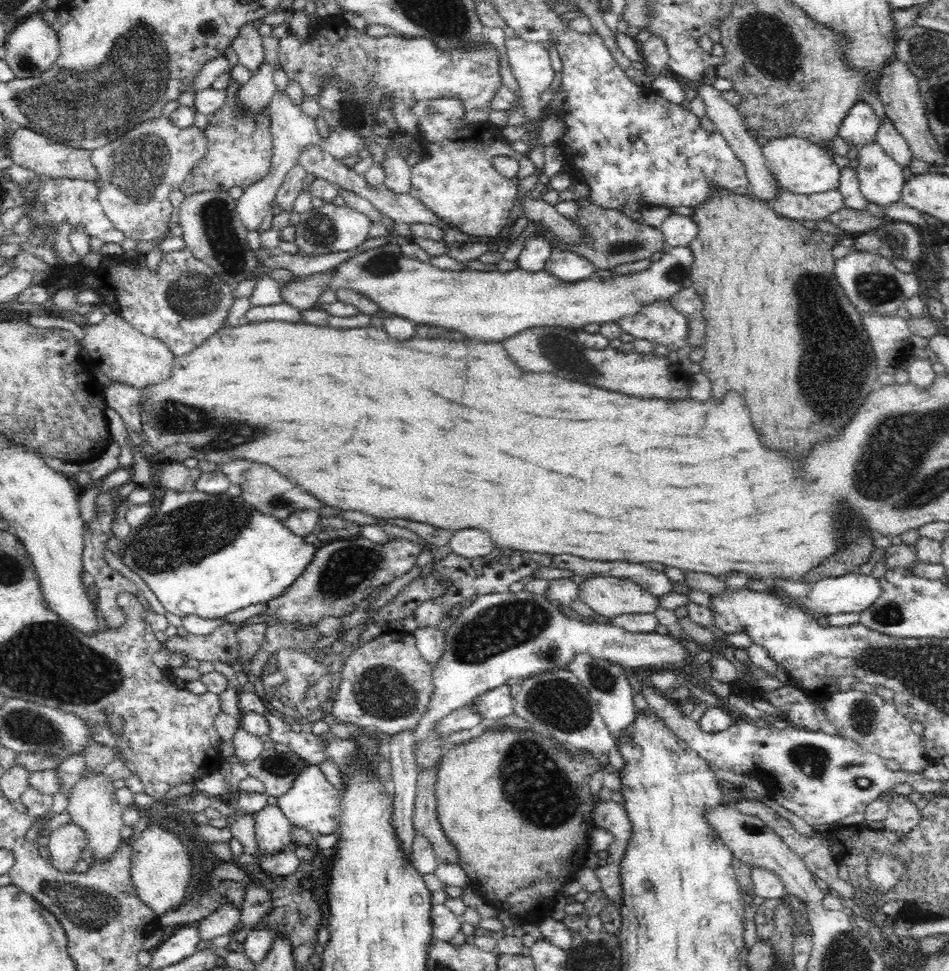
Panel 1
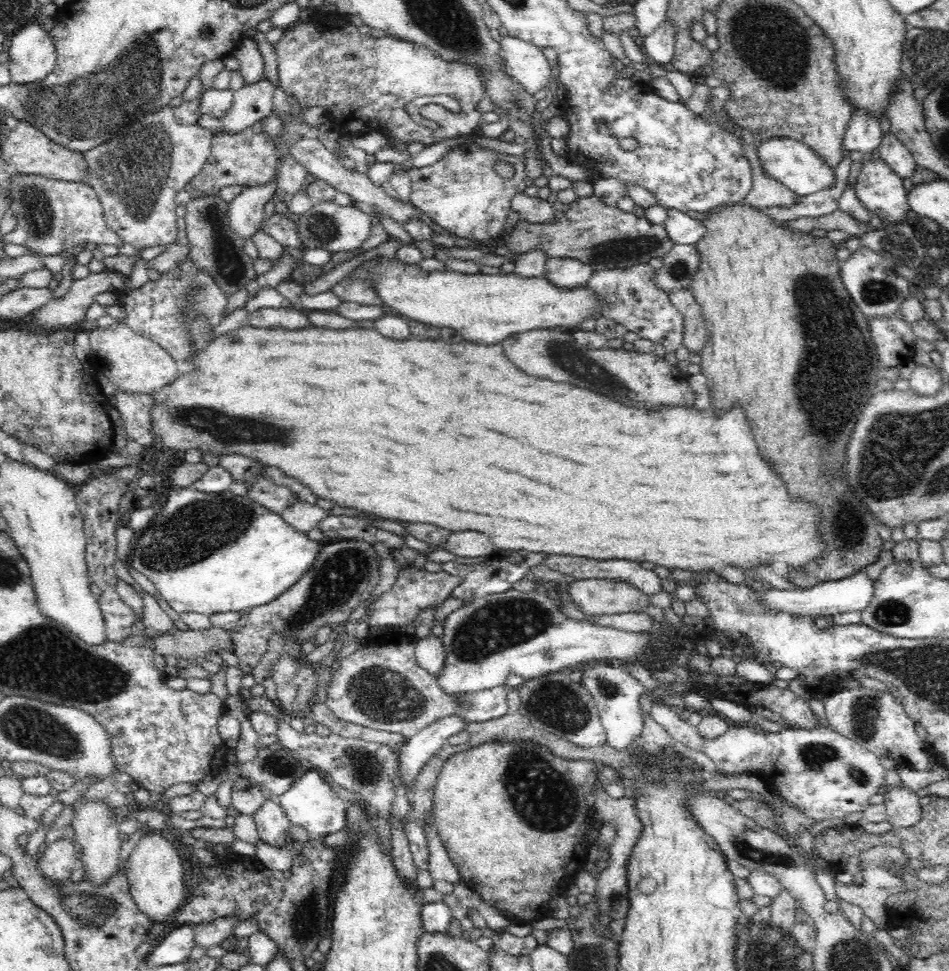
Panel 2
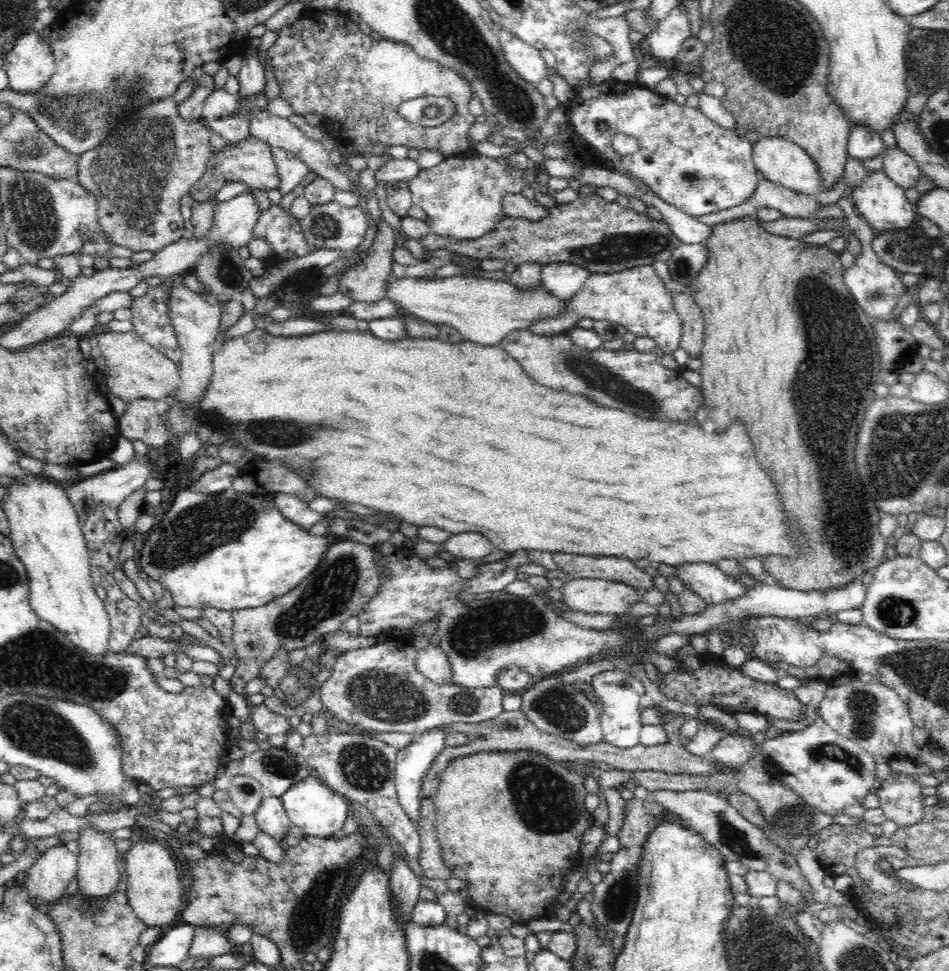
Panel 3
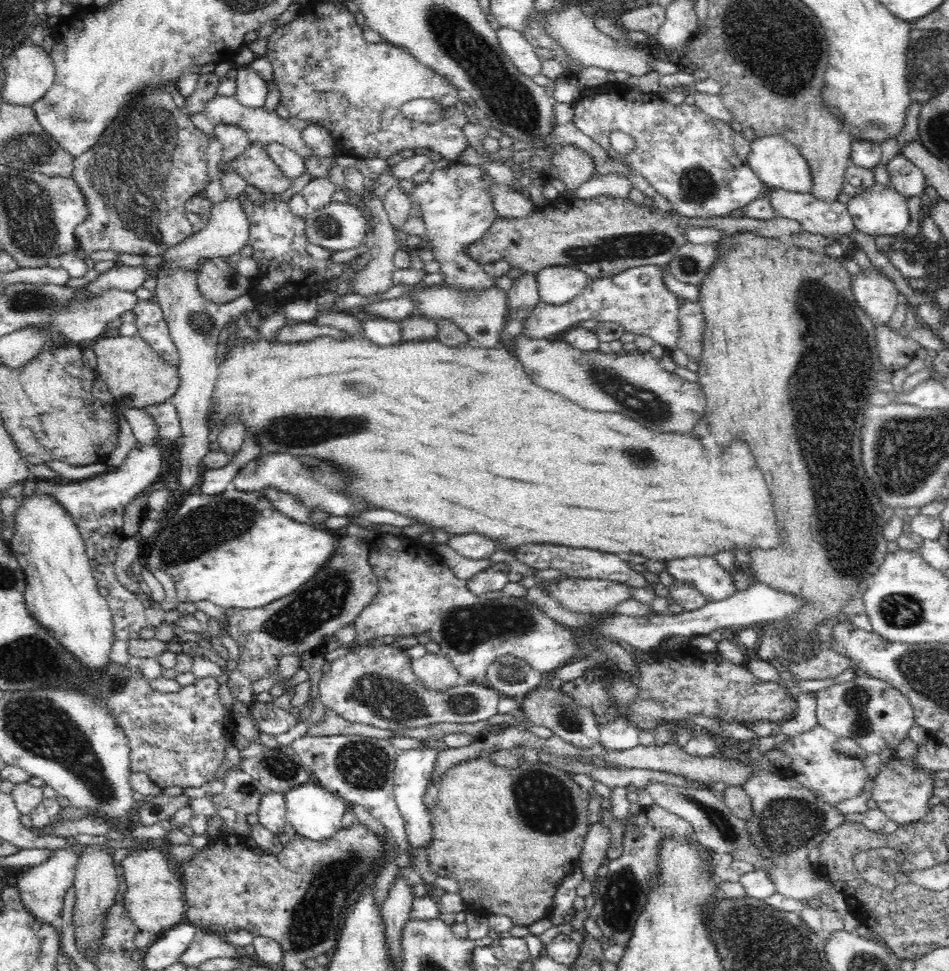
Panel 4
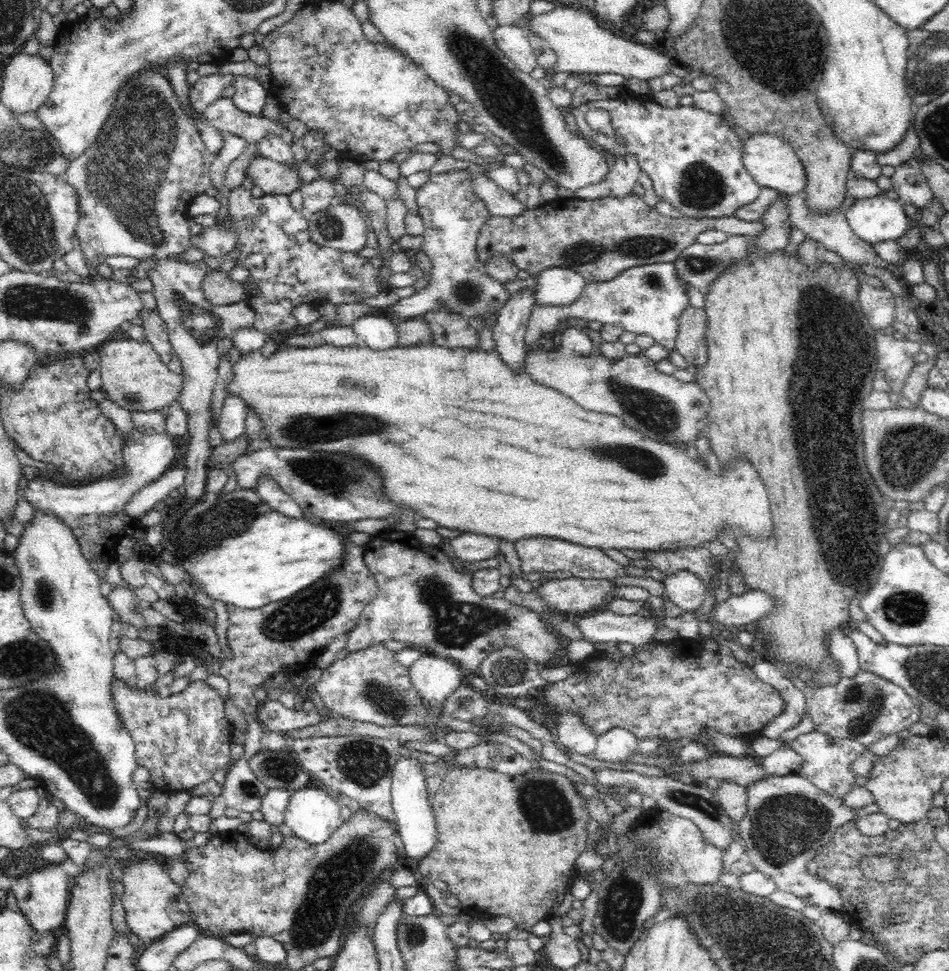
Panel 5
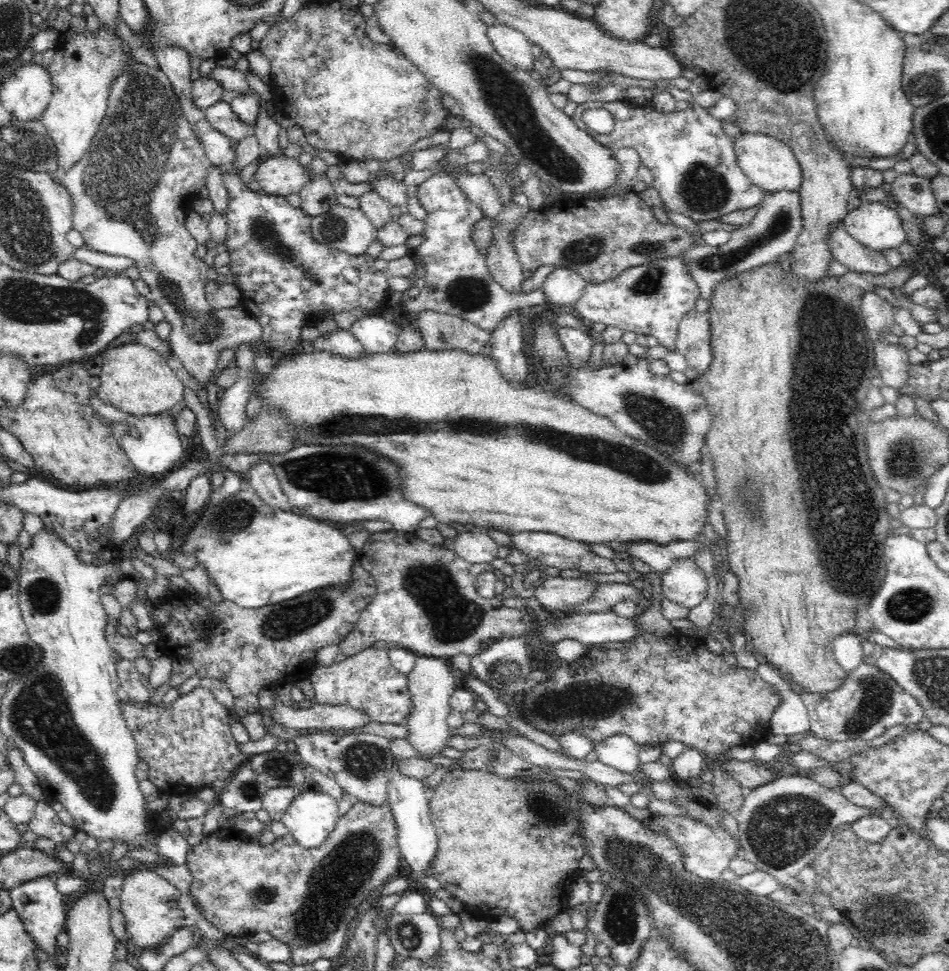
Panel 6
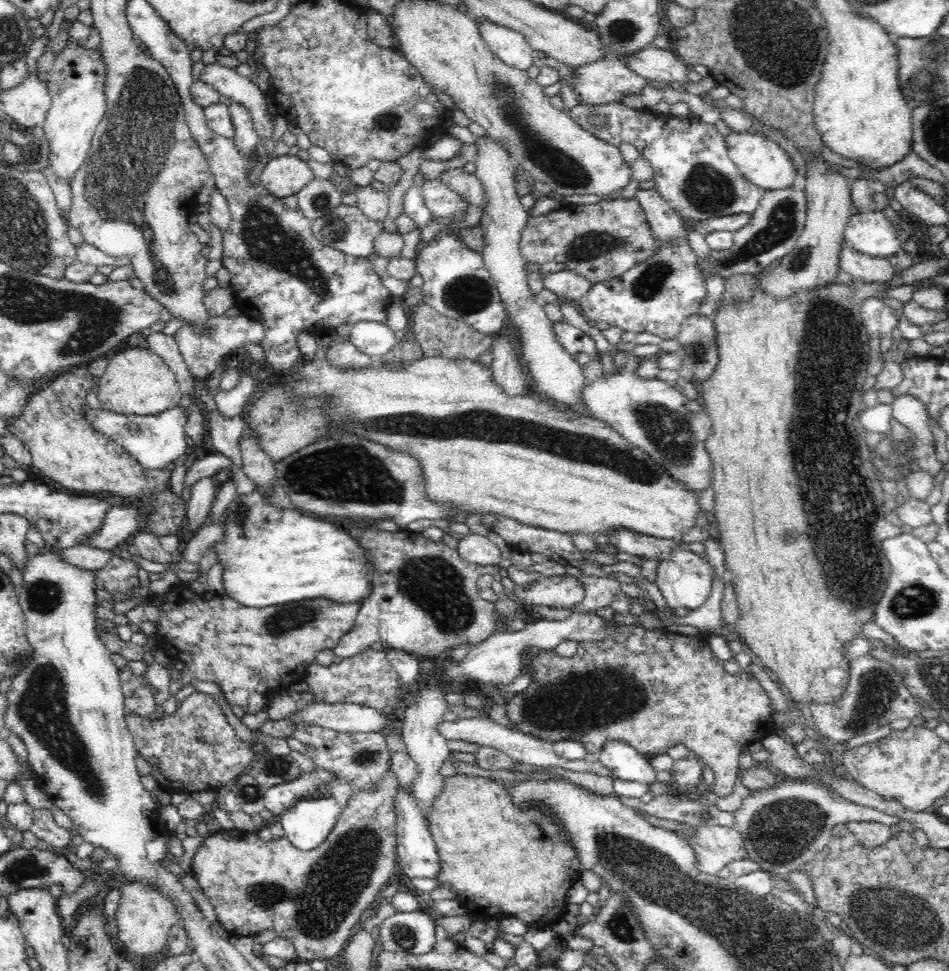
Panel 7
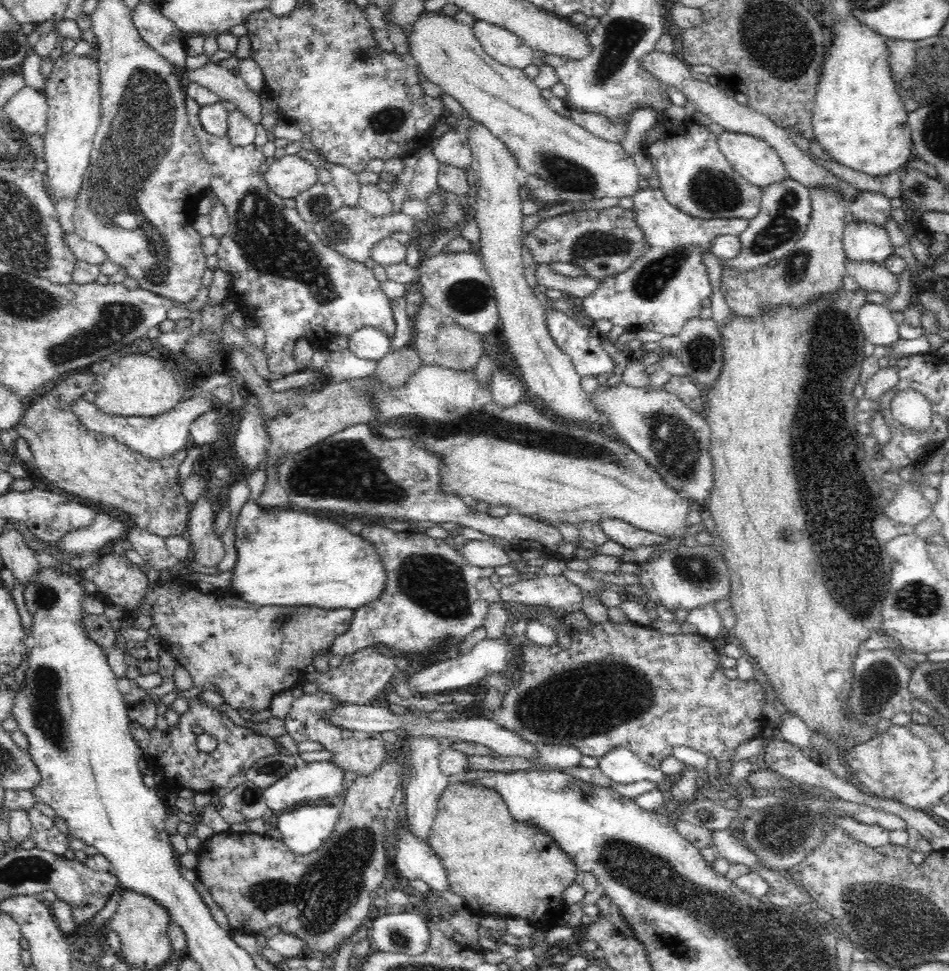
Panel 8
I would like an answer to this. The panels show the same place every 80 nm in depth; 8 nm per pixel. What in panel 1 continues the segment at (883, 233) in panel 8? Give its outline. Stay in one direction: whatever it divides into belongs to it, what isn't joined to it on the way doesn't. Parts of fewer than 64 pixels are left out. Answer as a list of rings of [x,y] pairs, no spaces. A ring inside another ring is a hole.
[[[878,141],[860,146],[857,160],[860,191],[866,200],[884,208],[902,199],[900,194],[905,183],[902,165],[890,157]]]

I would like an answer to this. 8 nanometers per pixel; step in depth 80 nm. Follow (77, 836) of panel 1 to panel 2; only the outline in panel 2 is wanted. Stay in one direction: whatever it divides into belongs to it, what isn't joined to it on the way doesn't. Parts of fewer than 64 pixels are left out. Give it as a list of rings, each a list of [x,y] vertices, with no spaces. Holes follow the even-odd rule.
[[[58,838],[49,844],[38,859],[41,874],[53,884],[64,884],[74,870],[82,868],[75,839]]]

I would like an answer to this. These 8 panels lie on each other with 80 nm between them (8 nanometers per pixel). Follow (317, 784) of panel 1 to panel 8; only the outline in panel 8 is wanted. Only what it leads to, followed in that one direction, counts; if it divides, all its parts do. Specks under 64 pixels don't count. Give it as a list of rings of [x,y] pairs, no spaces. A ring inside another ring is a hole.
[[[302,805],[301,807],[282,813],[277,818],[277,828],[282,833],[282,842],[292,853],[299,855],[310,854],[316,850],[334,830],[340,807],[334,805]]]

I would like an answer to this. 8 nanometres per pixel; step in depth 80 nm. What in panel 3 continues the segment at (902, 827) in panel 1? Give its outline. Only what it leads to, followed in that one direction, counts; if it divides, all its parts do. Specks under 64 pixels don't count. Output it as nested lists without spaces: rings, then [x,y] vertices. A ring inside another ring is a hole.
[[[892,772],[891,777],[881,780],[876,792],[887,819],[896,822],[898,827],[920,822],[926,808],[922,787],[913,777],[912,774]]]

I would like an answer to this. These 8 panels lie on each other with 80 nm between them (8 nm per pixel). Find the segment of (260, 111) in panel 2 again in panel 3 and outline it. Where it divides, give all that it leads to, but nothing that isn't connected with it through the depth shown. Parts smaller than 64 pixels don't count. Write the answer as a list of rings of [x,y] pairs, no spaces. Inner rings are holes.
[[[264,89],[251,99],[242,99],[237,96],[237,101],[239,102],[239,110],[233,115],[219,120],[204,118],[200,120],[232,145],[237,145],[250,135],[250,112],[252,110],[267,110],[268,108],[268,98],[266,98]]]

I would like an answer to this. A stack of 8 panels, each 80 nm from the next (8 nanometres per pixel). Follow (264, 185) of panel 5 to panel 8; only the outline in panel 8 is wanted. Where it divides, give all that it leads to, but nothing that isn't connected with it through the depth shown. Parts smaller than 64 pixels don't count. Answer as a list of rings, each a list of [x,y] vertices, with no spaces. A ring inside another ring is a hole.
[[[286,154],[280,159],[270,160],[263,177],[271,193],[282,199],[294,199],[318,182],[316,172],[318,168],[307,160]]]

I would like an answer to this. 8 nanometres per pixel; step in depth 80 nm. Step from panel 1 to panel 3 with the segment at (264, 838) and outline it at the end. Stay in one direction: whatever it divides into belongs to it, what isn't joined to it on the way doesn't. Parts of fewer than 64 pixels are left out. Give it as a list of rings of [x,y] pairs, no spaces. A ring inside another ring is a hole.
[[[267,793],[254,815],[259,830],[283,843],[291,822],[280,797]]]

